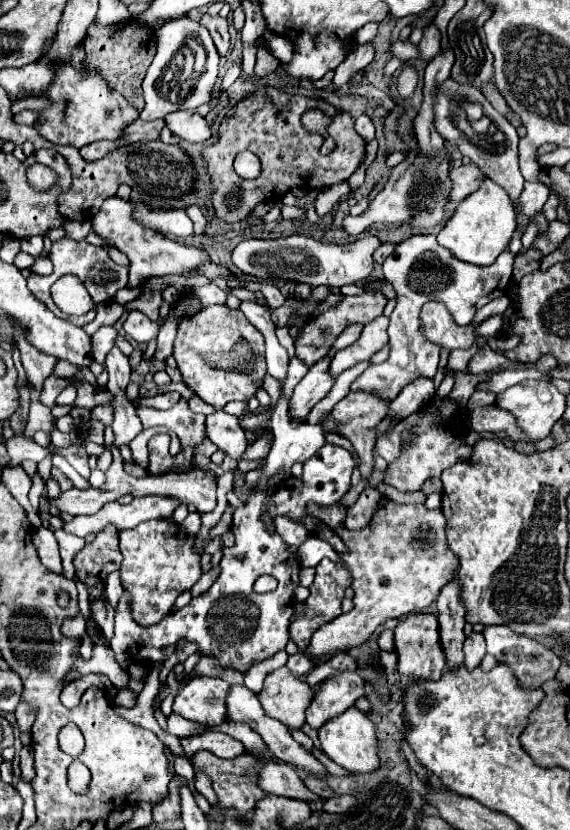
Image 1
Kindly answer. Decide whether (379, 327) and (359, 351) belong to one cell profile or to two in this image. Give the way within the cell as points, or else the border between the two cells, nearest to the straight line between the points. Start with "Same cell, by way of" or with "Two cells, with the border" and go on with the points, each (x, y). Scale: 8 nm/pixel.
Same cell, by way of (360, 352)

